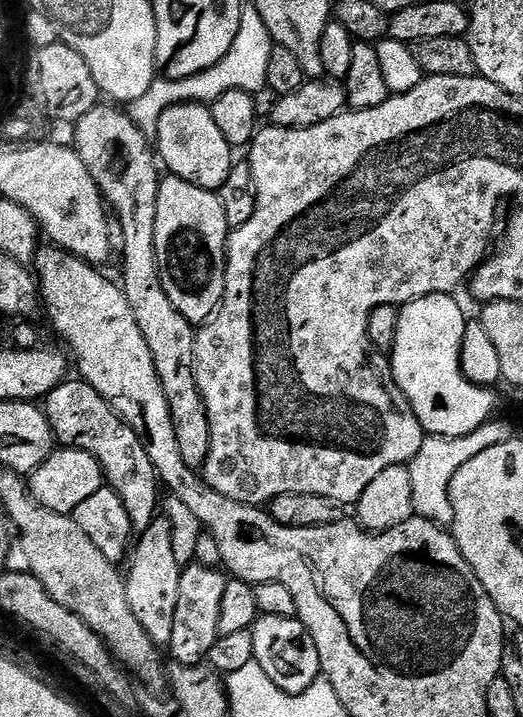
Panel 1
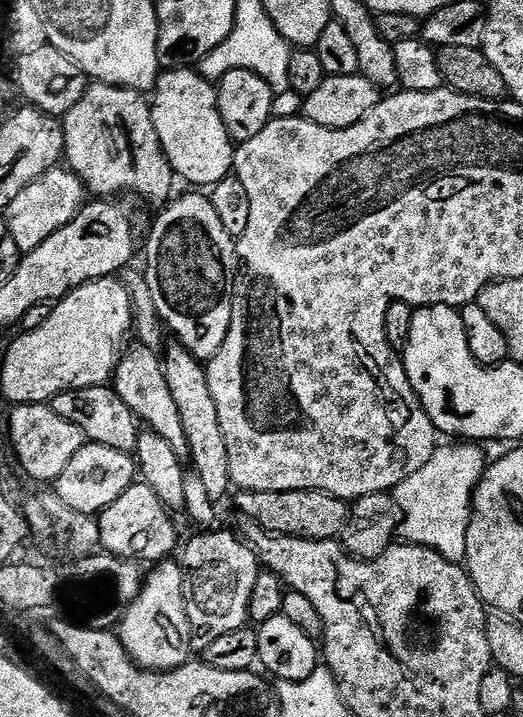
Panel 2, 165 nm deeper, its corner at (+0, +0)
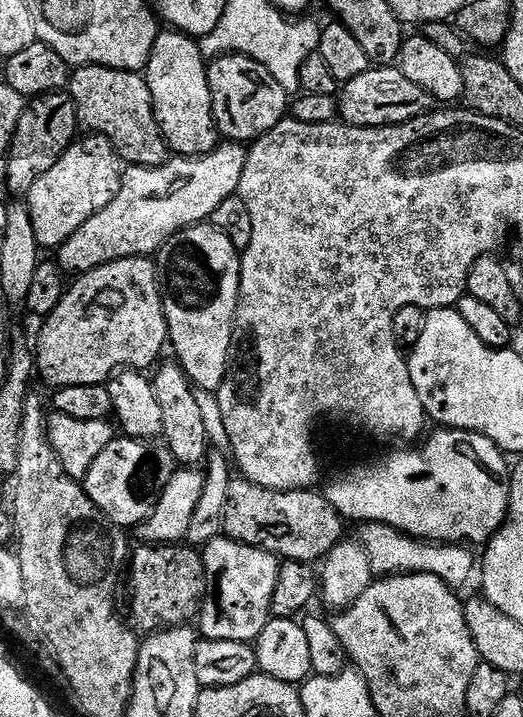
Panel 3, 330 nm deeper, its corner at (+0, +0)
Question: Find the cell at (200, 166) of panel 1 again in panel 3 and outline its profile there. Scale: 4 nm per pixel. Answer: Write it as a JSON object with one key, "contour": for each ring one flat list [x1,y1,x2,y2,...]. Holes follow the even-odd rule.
{"contour":[[161,31,156,37,148,59,146,79,152,95,152,109,169,149,177,156,201,156,214,151,218,143,218,133,210,98,208,64,204,55,200,53,199,43,185,32]]}

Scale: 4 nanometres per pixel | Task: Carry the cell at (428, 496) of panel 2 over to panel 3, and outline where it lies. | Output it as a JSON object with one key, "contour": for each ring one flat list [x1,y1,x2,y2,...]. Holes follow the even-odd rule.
{"contour":[[365,523,358,533,358,539,364,545,366,554,370,554,370,566,377,577,401,572,426,572,442,578,454,590,460,587,472,576,472,567,477,567,478,560,472,557,473,549,459,544,443,542,425,542,414,536,407,536,389,524]]}

